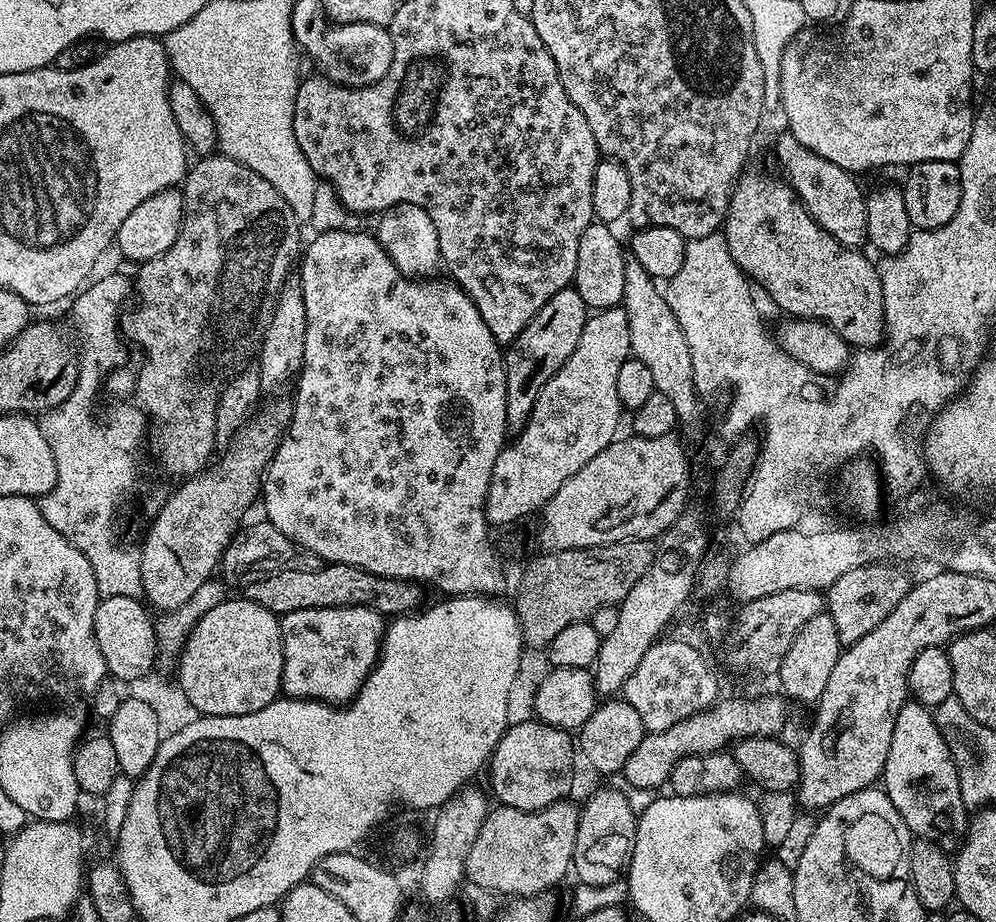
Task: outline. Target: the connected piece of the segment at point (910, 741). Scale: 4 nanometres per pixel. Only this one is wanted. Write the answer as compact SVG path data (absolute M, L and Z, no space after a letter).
M909 698L904 701L902 710L898 710L898 718L894 722L894 734L890 737L890 754L886 754L886 766L882 777L882 790L894 802L894 810L902 814L902 822L906 822L913 837L934 842L945 850L959 849L964 833L968 830L969 809L964 806L960 789L960 770L957 761L952 760L949 741L944 739L933 709L925 704L917 704Z

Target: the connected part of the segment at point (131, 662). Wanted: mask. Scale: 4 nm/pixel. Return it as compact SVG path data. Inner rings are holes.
M105 596L101 599L94 614L94 638L98 638L98 650L102 650L109 677L122 681L134 680L157 667L155 623L151 615L153 613L134 596Z

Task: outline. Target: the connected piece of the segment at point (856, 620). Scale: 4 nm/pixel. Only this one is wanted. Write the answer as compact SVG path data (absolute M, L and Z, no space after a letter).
M892 562L867 564L858 566L858 570L849 570L842 574L838 582L826 589L826 611L830 618L834 618L834 627L838 629L841 645L847 646L858 642L865 634L870 634L902 598L906 598L910 587L910 579L903 572L903 567Z

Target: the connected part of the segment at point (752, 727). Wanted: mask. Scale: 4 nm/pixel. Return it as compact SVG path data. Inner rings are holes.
M779 695L776 696L764 696L756 701L743 700L740 696L734 697L733 700L720 698L715 704L704 708L698 714L682 722L674 722L674 726L666 730L647 733L642 738L642 742L638 742L634 754L626 758L626 766L622 773L625 785L628 788L660 790L665 787L670 770L678 762L682 762L682 758L722 752L733 742L745 740L751 736L775 737L783 730L784 719L788 716L787 710L784 709L785 701Z

